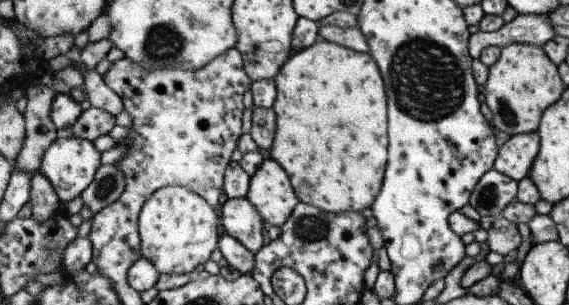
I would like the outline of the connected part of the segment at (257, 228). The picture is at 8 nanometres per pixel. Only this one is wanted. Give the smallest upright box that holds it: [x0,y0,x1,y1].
[223,197,266,254]

